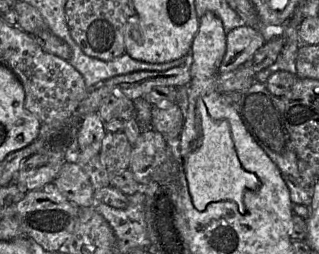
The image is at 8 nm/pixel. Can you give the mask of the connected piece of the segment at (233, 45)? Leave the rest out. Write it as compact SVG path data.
M248 25L232 29L226 37L227 47L219 66L219 74L245 65L266 42L265 37L256 27Z

